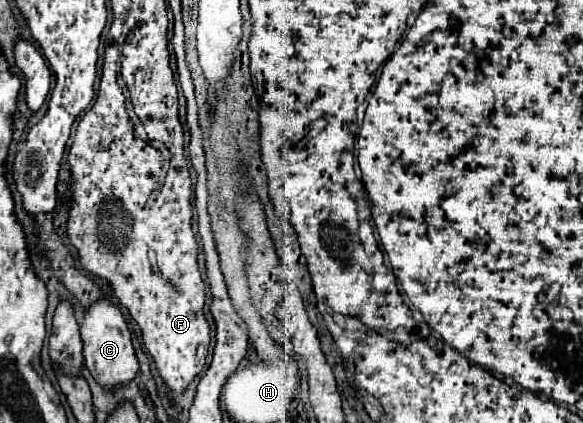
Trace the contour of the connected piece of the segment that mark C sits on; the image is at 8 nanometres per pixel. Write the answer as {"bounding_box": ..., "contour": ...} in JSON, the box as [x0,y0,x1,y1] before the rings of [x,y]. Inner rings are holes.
{"bounding_box":[79,297,139,387],"contour":[[[101,297],[99,303],[93,303],[89,309],[85,309],[85,315],[79,327],[81,327],[81,339],[83,339],[85,365],[91,371],[91,375],[97,379],[97,383],[101,383],[103,387],[115,387],[119,383],[129,383],[137,375],[139,361],[131,345],[129,327],[119,307],[111,305],[109,299]]]}

